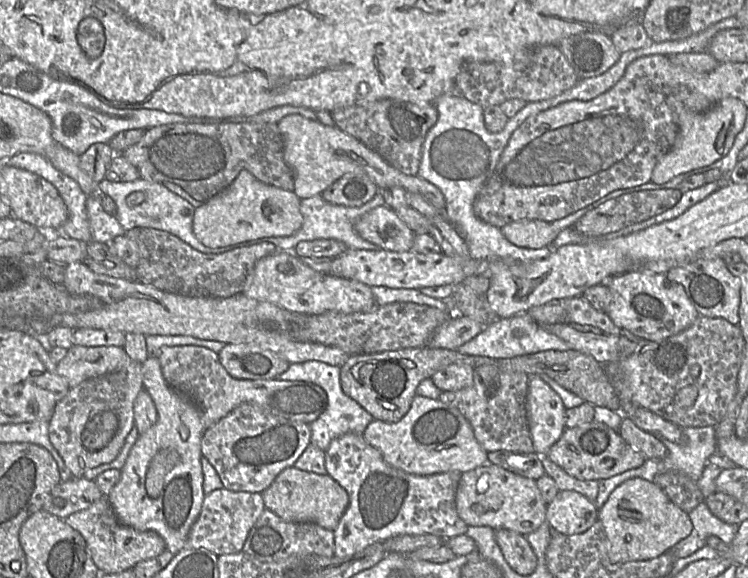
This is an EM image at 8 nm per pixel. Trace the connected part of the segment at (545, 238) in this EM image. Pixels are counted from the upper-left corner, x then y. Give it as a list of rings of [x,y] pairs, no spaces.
[[[534,219],[508,223],[501,228],[501,231],[512,244],[530,249],[552,246],[561,232],[549,222]]]

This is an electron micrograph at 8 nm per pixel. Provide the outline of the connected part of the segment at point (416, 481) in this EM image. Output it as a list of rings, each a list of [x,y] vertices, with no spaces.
[[[347,433],[333,439],[325,451],[327,474],[338,482],[348,493],[349,503],[334,532],[334,555],[349,557],[361,552],[375,542],[383,542],[399,535],[432,534],[443,540],[465,534],[468,525],[459,517],[456,510],[456,490],[461,472],[449,471],[428,476],[407,473],[389,465],[381,452],[371,446],[362,434]]]

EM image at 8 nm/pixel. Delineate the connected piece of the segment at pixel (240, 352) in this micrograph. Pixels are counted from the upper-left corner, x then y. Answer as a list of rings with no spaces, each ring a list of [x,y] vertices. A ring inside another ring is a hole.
[[[227,343],[217,354],[226,371],[237,379],[277,379],[290,366],[276,353],[247,343]]]

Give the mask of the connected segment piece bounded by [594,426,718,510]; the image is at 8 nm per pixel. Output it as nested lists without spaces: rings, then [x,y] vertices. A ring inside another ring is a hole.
[[[715,426],[679,427],[683,431],[685,438],[684,443],[681,444],[673,443],[663,438],[662,436],[654,435],[666,446],[667,455],[660,460],[646,459],[640,467],[627,470],[621,474],[599,481],[598,494],[594,502],[595,507],[599,510],[605,504],[613,490],[628,479],[642,478],[649,482],[653,482],[655,476],[658,474],[670,470],[678,470],[685,473],[693,480],[697,481],[701,477],[702,472],[708,462],[712,461],[714,459],[714,455],[718,453],[714,427]]]

